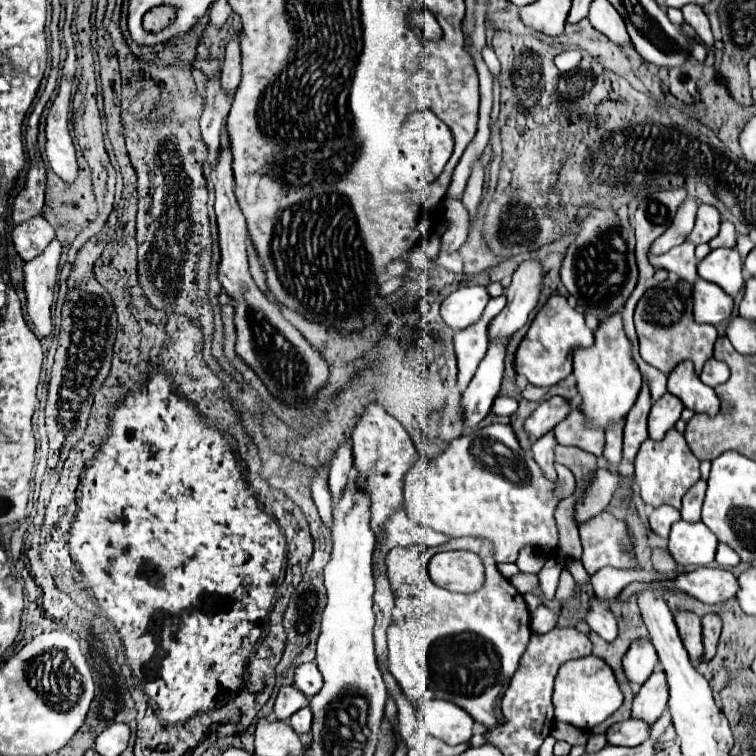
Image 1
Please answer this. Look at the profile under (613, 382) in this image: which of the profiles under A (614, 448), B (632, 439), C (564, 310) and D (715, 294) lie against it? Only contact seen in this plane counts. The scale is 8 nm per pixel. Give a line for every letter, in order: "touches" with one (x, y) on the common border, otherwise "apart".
A: touches (614, 422)
B: touches (634, 402)
C: touches (579, 348)
D: apart

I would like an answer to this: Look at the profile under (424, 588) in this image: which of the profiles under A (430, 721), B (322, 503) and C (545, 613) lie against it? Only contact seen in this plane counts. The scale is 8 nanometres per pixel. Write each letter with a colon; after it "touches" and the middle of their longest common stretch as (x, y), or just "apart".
A: touches (462, 709)
B: apart
C: touches (529, 624)

